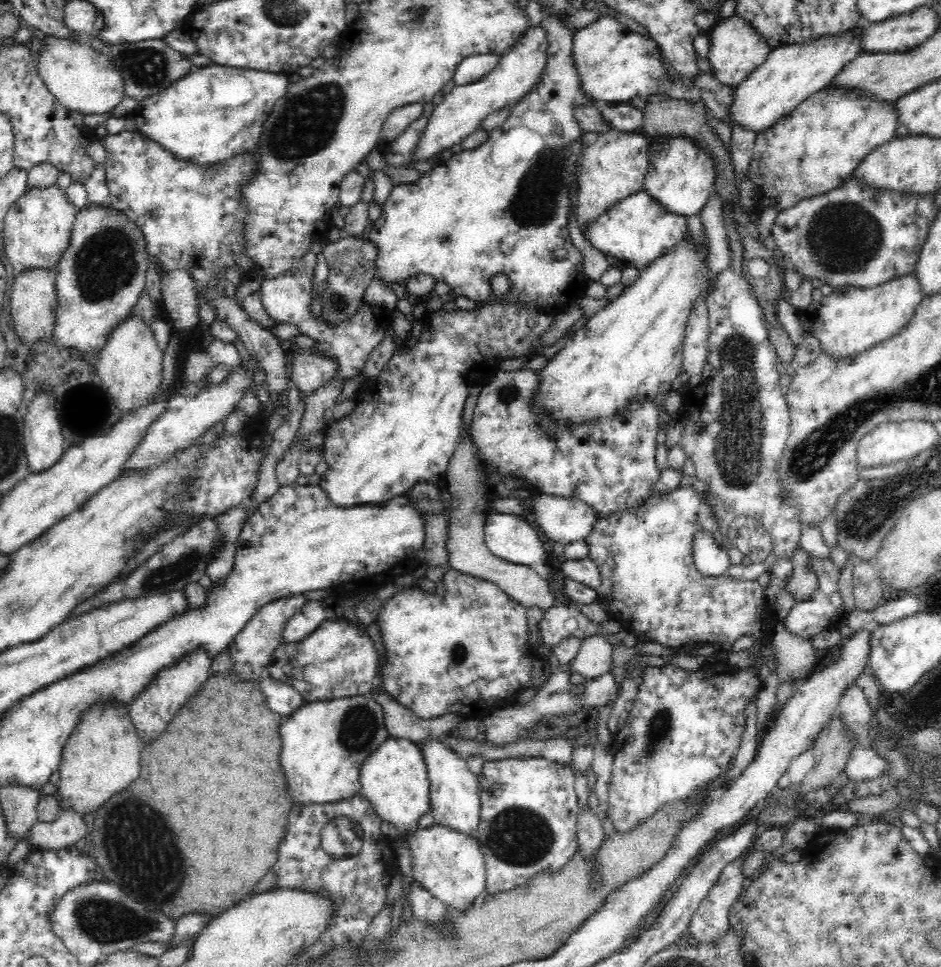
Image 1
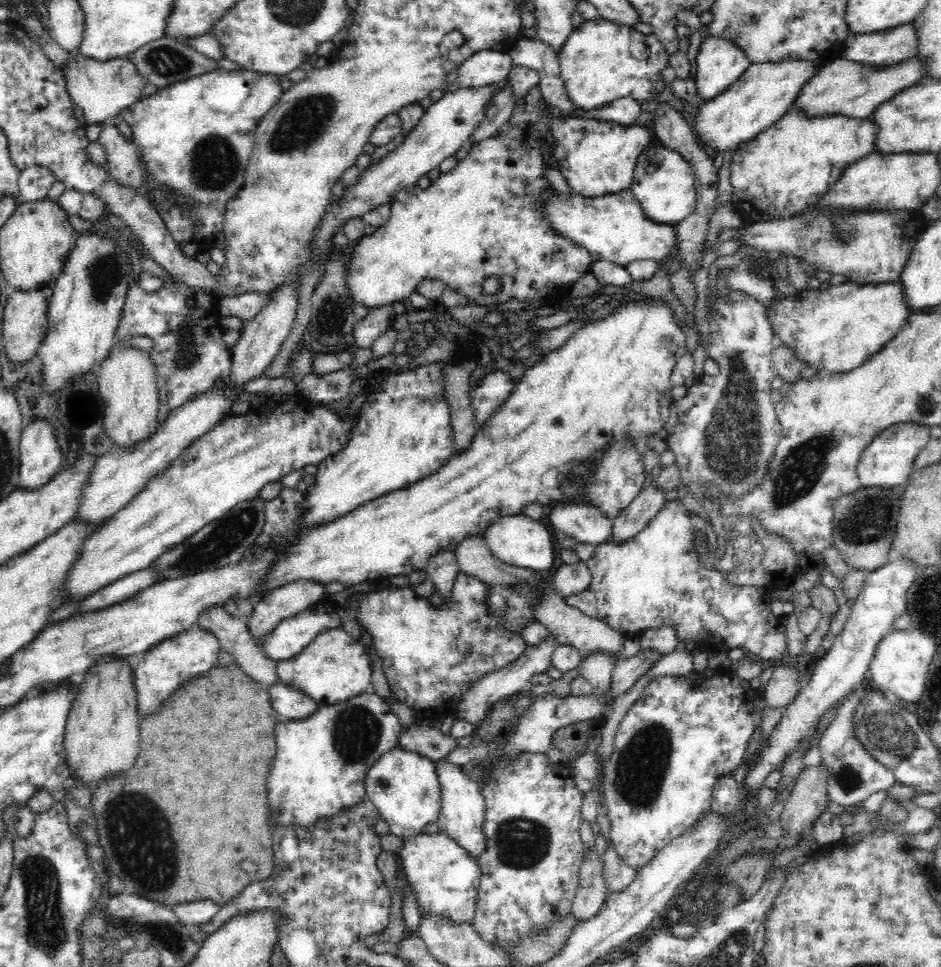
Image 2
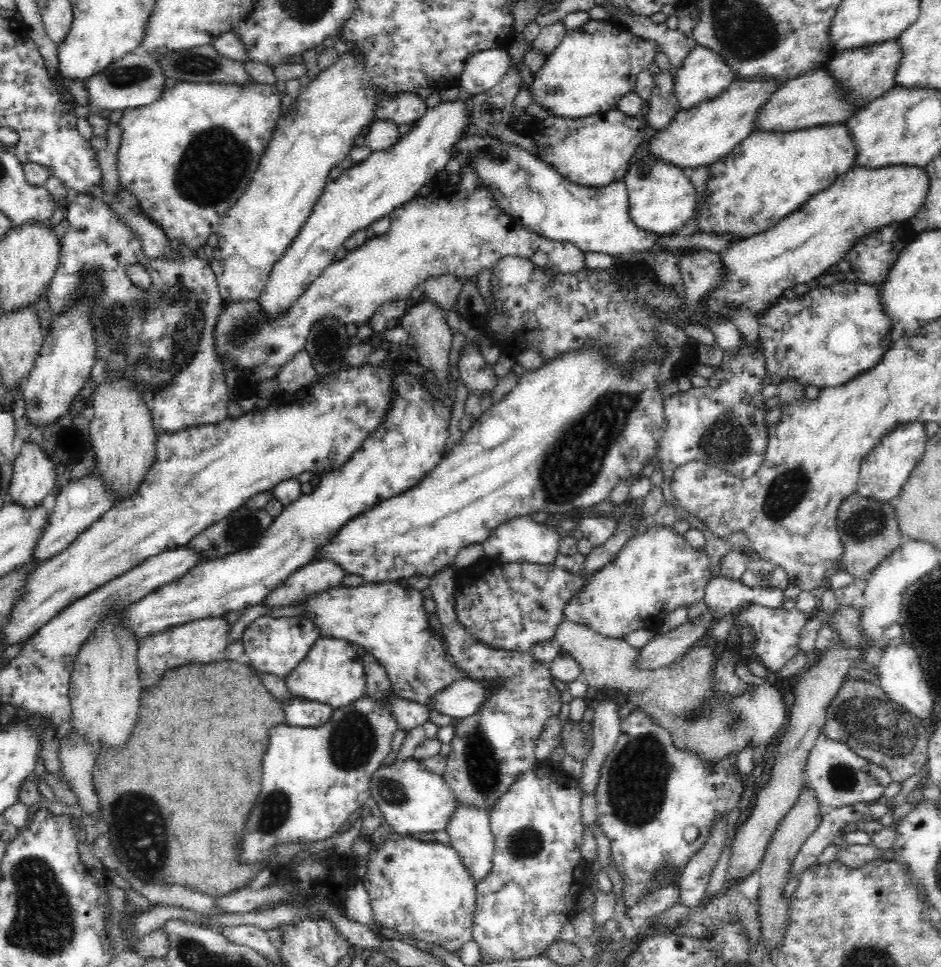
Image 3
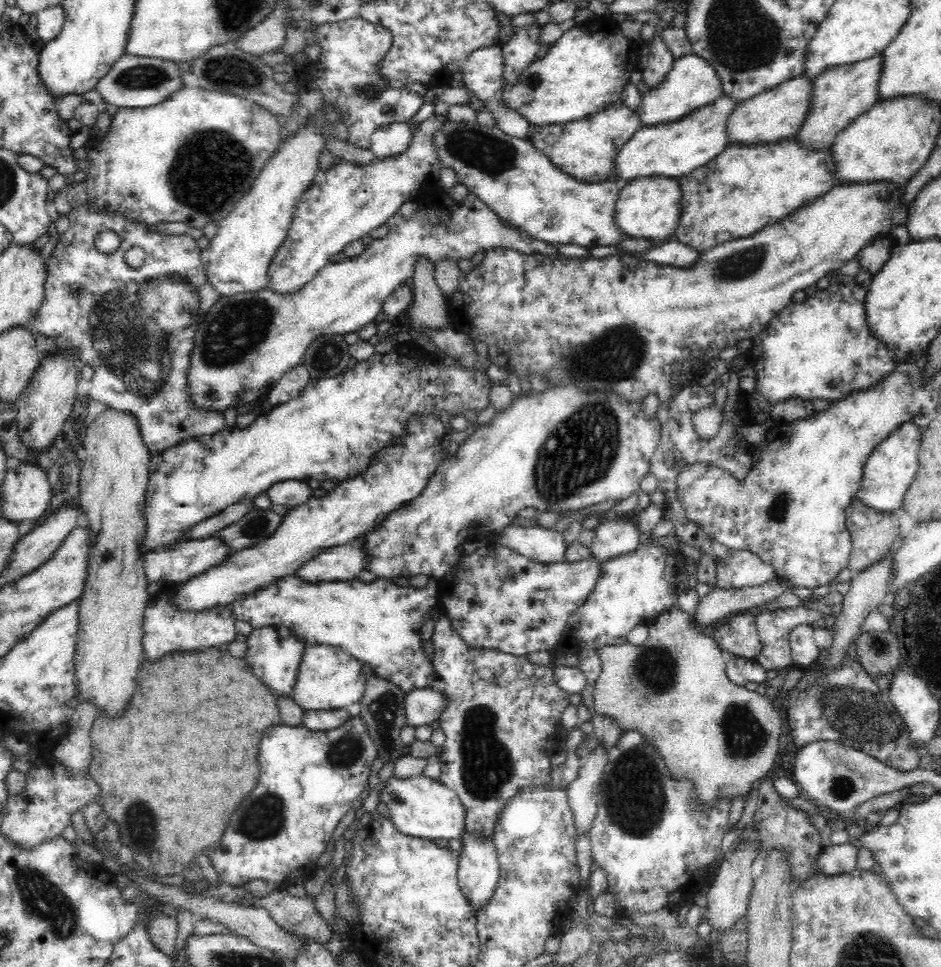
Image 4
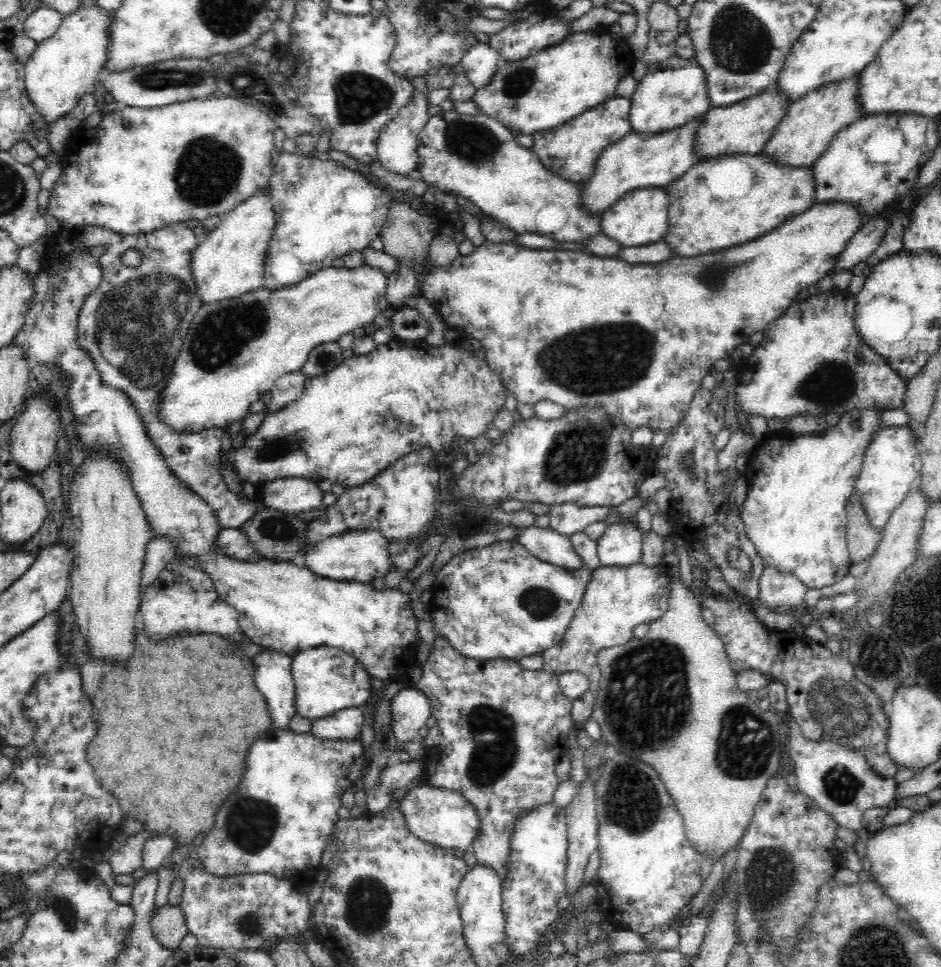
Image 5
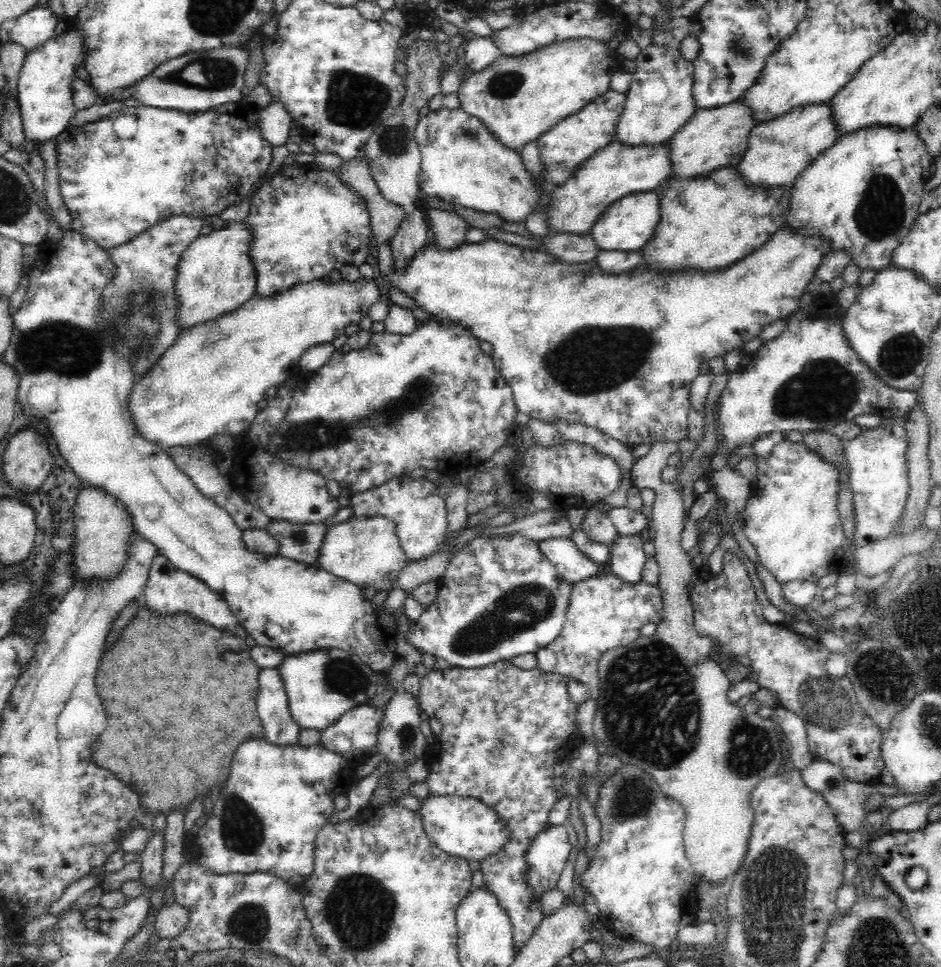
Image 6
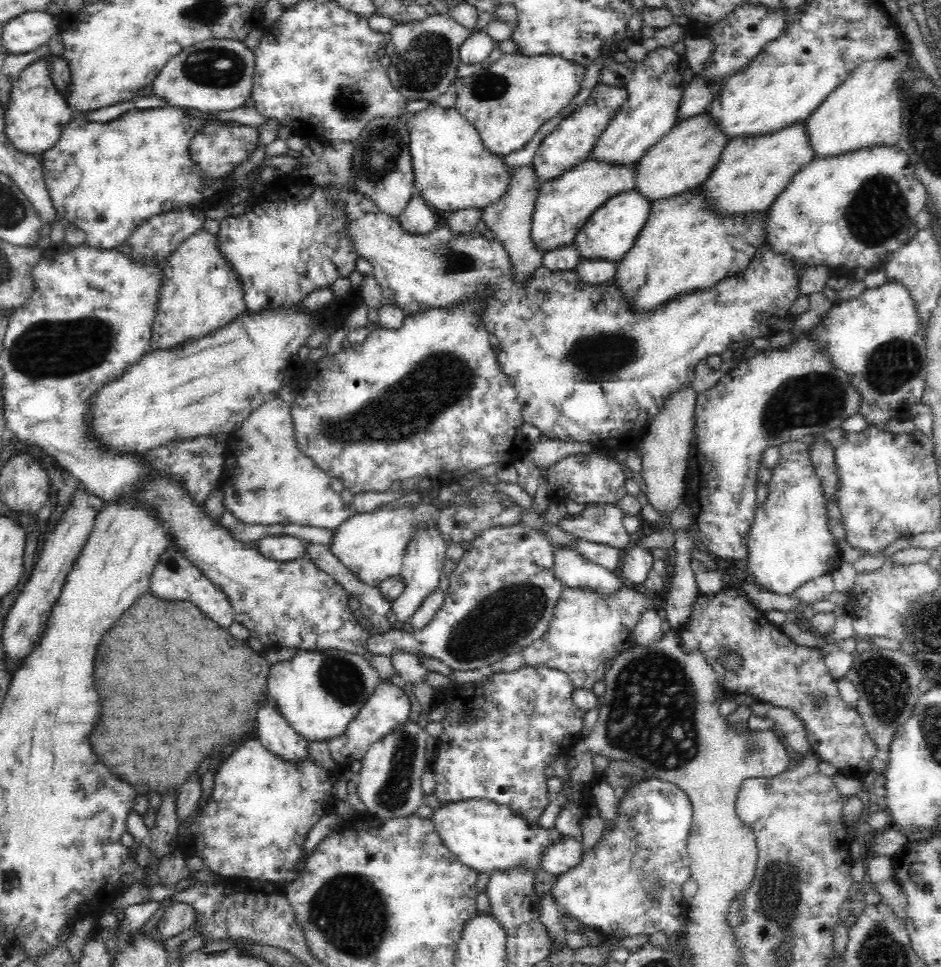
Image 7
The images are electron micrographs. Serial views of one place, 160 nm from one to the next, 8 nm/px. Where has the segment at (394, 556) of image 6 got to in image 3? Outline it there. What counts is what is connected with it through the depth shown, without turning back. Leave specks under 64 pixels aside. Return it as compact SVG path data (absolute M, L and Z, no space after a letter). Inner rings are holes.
M330 559L314 560L293 572L280 586L263 600L268 610L290 606L295 601L306 600L315 594L326 592L327 589L340 586L345 575L341 565Z

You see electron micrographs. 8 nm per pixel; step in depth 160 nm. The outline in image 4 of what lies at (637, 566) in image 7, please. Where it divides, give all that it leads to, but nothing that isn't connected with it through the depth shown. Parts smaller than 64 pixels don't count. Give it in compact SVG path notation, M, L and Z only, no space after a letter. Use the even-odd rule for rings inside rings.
M607 521L594 530L590 552L600 561L632 552L639 544L639 533L631 522Z

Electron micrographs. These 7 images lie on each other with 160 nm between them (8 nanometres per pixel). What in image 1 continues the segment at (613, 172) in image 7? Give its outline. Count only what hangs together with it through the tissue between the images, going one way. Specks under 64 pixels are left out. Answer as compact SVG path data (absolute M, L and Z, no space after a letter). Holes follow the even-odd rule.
M860 19L857 26L845 34L826 35L809 43L790 44L772 50L767 59L734 88L731 108L728 109L730 126L761 133L776 120L792 112L808 96L828 88L846 64L864 53L861 51L860 33L866 24L864 19Z

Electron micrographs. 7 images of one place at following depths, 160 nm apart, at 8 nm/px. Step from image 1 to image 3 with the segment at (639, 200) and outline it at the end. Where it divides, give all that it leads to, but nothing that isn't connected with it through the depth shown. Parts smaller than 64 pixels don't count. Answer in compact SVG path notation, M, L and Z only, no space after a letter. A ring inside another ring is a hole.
M466 134L453 146L466 156L468 162L472 162L475 174L480 182L491 192L498 206L512 218L528 230L538 233L555 242L574 244L584 253L608 254L610 257L622 257L625 261L628 256L641 253L657 253L656 242L660 236L653 232L643 231L631 222L630 203L625 181L616 180L603 187L586 187L569 181L562 177L561 173L554 171L546 161L530 156L526 150L520 150L518 146L506 142L498 142L498 139L490 137L490 134Z

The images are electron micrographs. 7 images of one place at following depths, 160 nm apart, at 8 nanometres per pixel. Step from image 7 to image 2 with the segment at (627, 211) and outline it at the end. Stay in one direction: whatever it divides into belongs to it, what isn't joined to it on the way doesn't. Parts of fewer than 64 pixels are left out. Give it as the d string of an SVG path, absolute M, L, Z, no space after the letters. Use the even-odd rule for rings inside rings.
M662 143L652 146L650 150L646 150L638 157L630 189L636 195L644 214L655 223L676 226L694 212L697 203L696 181L691 166L679 152L664 146Z

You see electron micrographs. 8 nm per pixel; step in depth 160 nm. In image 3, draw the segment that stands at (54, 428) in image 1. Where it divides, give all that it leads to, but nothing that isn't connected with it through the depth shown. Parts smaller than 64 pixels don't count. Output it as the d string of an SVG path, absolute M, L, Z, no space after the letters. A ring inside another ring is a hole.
M22 442L13 464L9 495L12 502L26 508L42 504L56 484L55 464L35 442Z

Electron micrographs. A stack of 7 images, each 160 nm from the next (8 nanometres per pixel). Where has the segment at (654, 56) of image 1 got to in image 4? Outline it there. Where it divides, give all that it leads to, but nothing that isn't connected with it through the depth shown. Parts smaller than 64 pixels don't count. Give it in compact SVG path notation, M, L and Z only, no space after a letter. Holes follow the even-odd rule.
M611 20L609 25L592 27L590 23L574 26L550 48L541 60L534 61L514 85L506 85L499 93L509 108L513 108L516 118L526 120L529 124L545 126L564 124L582 120L611 104L618 102L623 90L630 84L630 74L639 69L639 51L641 43L628 40L622 33L619 23Z

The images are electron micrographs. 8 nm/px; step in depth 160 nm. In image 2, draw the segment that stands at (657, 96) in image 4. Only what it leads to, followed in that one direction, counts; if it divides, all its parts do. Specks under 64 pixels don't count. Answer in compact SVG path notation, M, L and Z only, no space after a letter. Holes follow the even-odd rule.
M706 35L696 58L694 79L699 95L706 101L722 94L751 65L734 41L723 36Z

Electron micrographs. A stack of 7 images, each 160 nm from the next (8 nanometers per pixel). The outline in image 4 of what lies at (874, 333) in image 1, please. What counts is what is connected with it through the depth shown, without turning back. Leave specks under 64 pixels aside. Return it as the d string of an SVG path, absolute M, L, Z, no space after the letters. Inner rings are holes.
M832 281L826 290L819 290L802 304L792 302L766 324L766 328L752 339L750 360L756 370L756 390L772 404L789 398L811 401L824 398L833 402L858 391L867 391L881 383L893 372L896 360L890 356L886 343L872 334L866 319L866 293L858 286L844 286Z

